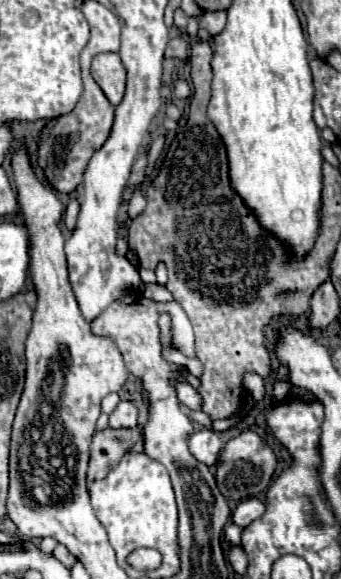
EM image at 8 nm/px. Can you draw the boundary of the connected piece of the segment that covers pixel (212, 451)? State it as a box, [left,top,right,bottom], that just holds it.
[190,429,222,467]

